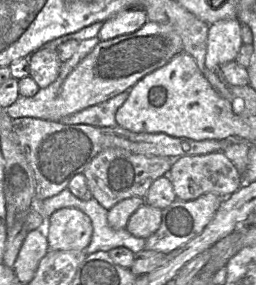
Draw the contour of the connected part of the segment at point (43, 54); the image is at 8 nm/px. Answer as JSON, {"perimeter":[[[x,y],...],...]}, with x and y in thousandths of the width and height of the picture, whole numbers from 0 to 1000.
{"perimeter":[[[160,168],[113,196],[113,267],[180,309],[230,267],[238,228],[219,172]]]}

